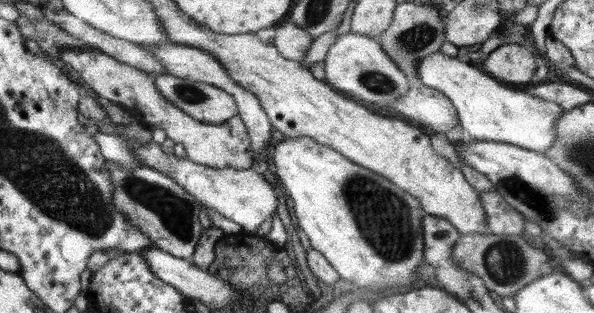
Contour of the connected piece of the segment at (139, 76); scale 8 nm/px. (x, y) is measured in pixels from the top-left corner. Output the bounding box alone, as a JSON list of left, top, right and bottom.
[59,46,254,170]

